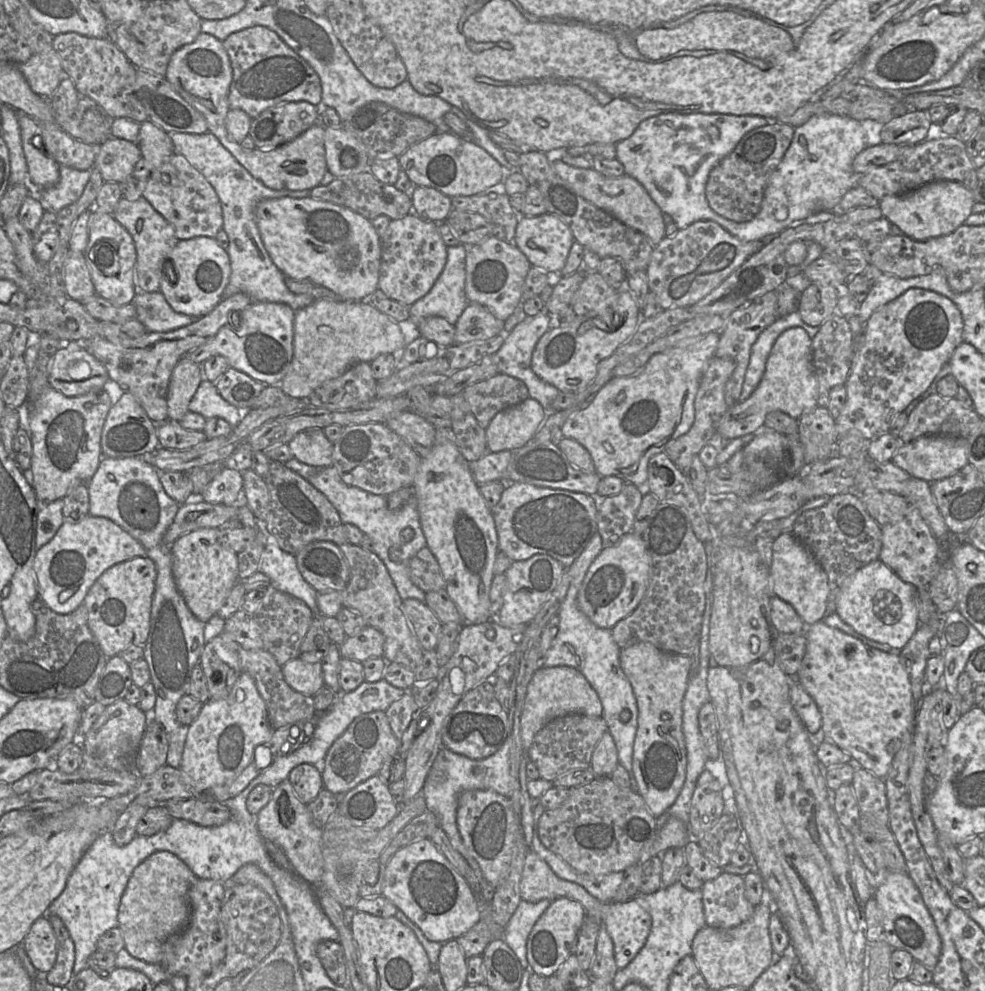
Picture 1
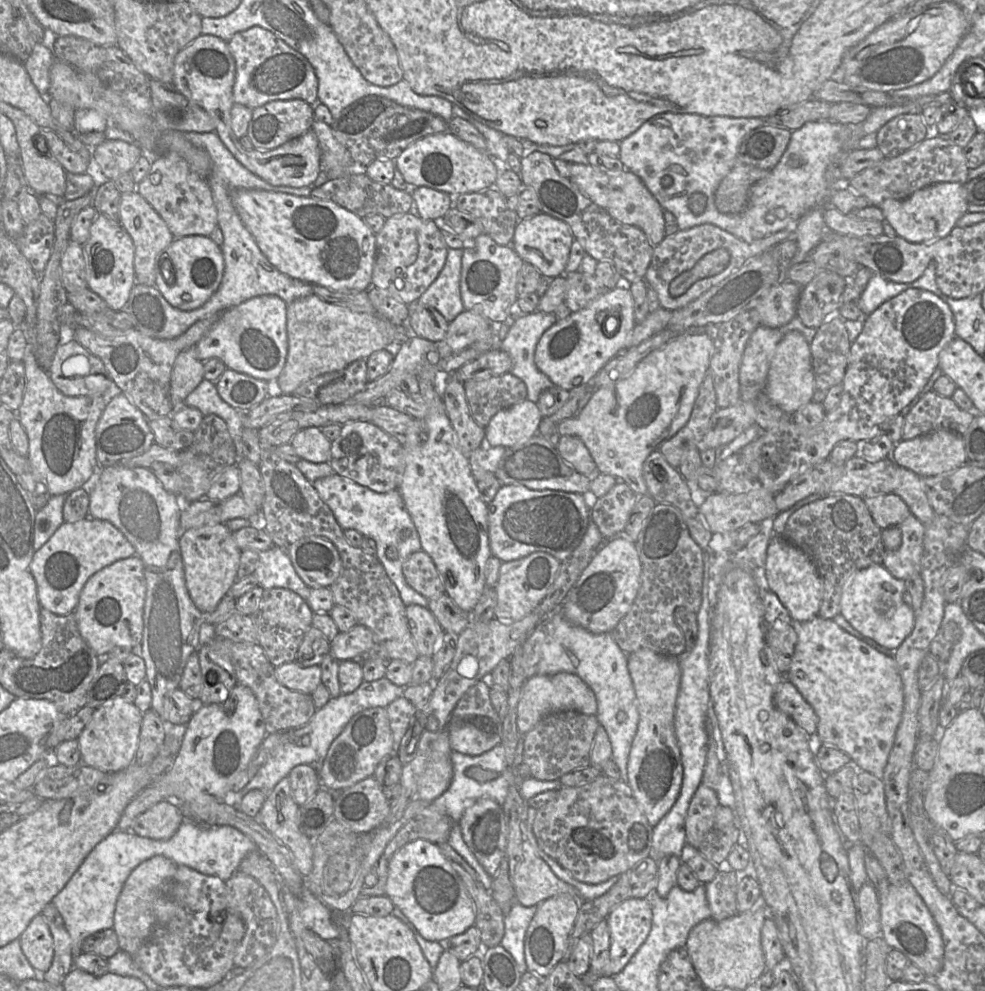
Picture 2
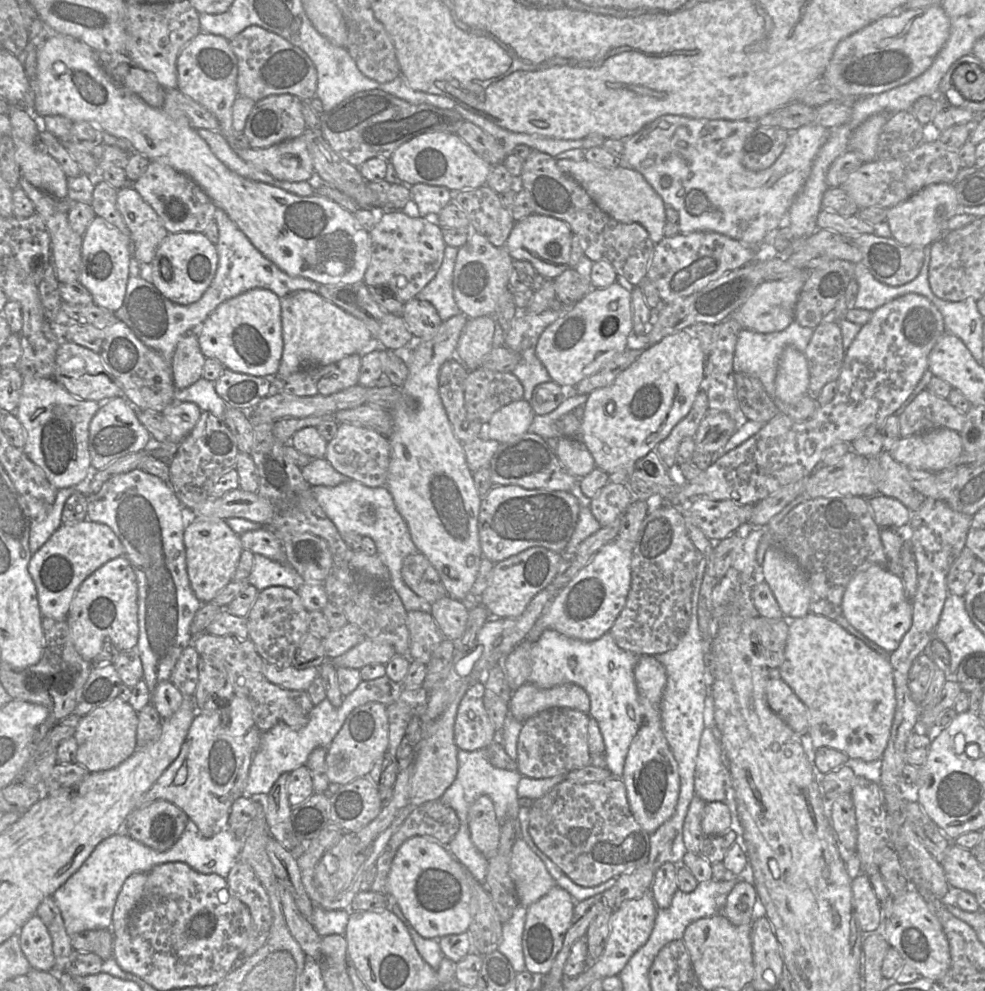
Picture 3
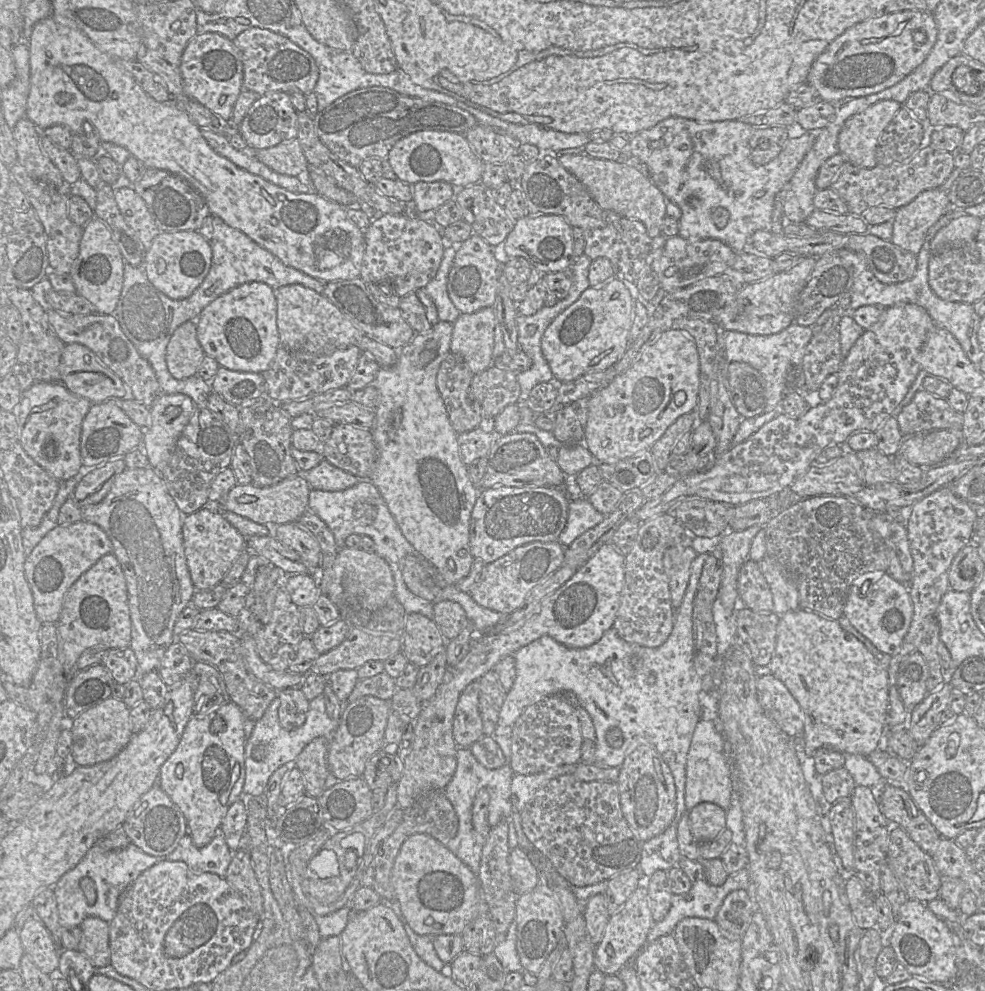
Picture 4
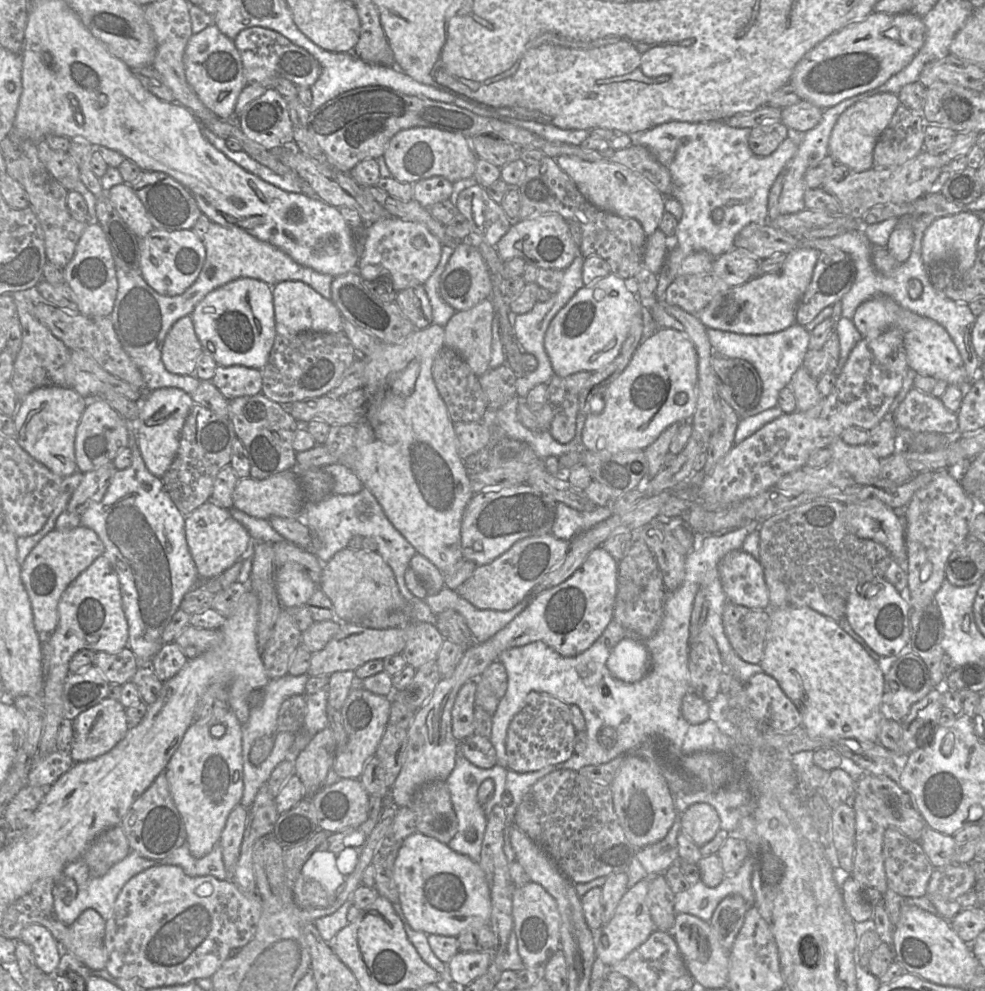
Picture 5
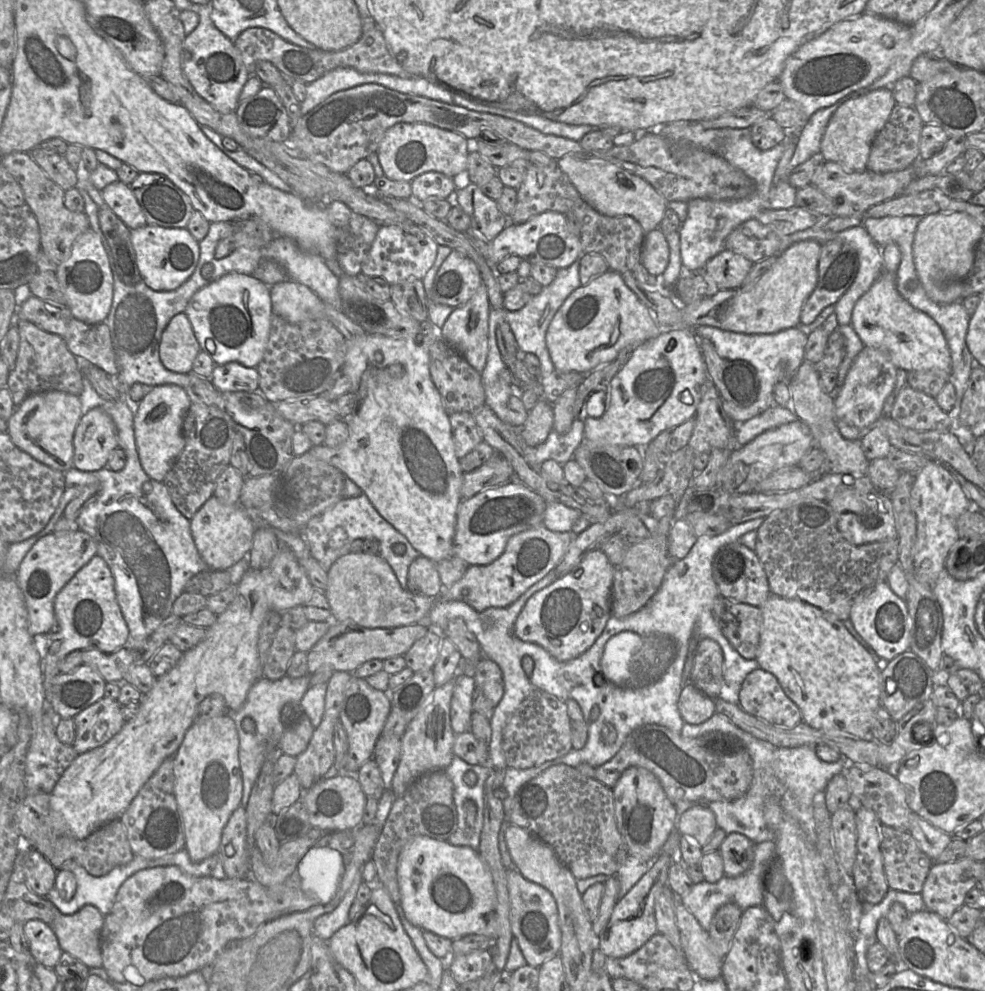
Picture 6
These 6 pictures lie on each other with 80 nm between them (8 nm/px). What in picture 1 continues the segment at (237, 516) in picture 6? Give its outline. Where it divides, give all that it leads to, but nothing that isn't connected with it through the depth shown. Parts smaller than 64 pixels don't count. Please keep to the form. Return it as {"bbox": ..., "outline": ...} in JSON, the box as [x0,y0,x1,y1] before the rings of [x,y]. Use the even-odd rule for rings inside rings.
{"bbox":[172,527,240,623],"outline":[[[204,527],[180,536],[172,545],[172,570],[176,586],[191,612],[203,623],[217,614],[240,580],[238,555],[224,544],[219,528]]]}

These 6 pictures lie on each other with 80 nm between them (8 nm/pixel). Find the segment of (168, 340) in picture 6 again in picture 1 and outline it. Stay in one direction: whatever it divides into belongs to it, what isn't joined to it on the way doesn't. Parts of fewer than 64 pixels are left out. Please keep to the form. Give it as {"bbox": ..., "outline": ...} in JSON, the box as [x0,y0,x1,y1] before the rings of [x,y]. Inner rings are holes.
{"bbox":[167,356,204,421],"outline":[[[183,356],[173,369],[167,391],[168,419],[180,421],[204,379],[202,366]]]}

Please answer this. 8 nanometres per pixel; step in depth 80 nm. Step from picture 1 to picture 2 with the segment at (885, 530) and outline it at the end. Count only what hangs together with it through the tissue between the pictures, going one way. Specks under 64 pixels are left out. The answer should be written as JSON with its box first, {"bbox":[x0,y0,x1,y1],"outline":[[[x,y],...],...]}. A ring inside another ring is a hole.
{"bbox":[883,514,925,580],"outline":[[[910,514],[898,527],[902,533],[902,543],[897,550],[884,551],[883,566],[900,580],[921,575],[921,558],[925,525]]]}

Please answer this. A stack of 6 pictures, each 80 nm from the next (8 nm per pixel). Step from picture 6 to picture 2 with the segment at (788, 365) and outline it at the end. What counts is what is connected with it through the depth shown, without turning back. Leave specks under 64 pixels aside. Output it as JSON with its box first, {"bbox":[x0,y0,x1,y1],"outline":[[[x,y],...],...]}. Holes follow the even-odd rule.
{"bbox":[740,316,817,391],"outline":[[[797,316],[779,328],[759,326],[755,329],[746,344],[740,364],[740,386],[761,387],[765,391],[775,349],[781,339],[793,330],[801,332],[809,344],[817,331],[815,328],[806,327]]]}

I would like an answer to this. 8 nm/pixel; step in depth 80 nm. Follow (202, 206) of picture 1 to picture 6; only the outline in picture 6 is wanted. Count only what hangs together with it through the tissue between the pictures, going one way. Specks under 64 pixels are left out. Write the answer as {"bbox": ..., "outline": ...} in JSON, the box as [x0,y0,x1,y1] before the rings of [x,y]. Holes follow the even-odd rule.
{"bbox":[129,172,194,228],"outline":[[[139,172],[129,184],[147,224],[166,228],[184,228],[194,212],[190,198],[166,175]]]}

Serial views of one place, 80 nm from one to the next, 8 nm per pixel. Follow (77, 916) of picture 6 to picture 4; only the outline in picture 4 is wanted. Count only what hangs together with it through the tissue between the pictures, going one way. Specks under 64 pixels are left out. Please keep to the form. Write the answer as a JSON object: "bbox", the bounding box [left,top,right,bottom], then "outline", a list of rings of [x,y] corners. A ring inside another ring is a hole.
{"bbox":[78,916,110,968],"outline":[[[88,916],[79,927],[82,937],[78,951],[83,953],[96,968],[110,964],[108,923],[96,916]]]}

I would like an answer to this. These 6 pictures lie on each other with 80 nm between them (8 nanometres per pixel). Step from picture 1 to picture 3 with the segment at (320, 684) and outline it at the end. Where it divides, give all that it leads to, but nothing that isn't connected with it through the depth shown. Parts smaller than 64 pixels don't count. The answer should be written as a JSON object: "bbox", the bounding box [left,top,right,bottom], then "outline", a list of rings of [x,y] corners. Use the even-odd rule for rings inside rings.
{"bbox":[262,662,319,691],"outline":[[[265,662],[262,668],[265,678],[282,688],[288,690],[307,691],[315,678],[319,675],[319,668],[309,667],[298,669],[294,665],[277,667]]]}

